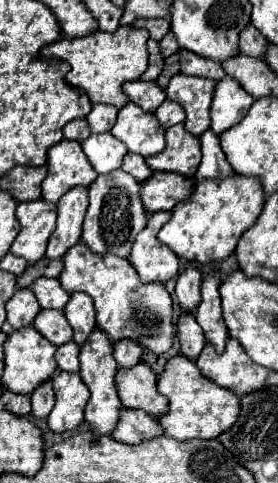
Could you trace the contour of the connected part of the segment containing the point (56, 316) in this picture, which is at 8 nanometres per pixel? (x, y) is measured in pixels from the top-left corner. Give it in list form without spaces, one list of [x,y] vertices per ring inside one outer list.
[[[40,310],[34,320],[34,328],[54,346],[62,346],[72,340],[72,328],[62,310]]]

